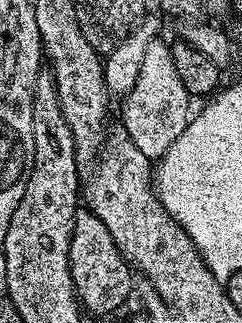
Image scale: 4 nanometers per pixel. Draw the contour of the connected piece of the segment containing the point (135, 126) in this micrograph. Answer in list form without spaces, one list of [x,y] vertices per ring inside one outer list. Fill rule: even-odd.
[[[156,38],[146,47],[144,62],[140,66],[140,78],[136,78],[136,86],[124,97],[123,104],[126,105],[122,108],[121,127],[126,129],[131,142],[136,146],[136,150],[140,150],[140,154],[160,158],[166,153],[168,146],[172,146],[172,142],[176,142],[176,138],[184,134],[186,125],[192,119],[192,107],[190,108],[192,97],[188,94],[188,90],[184,90],[184,82],[180,82],[180,74],[176,74],[169,43],[161,44],[161,39]]]

